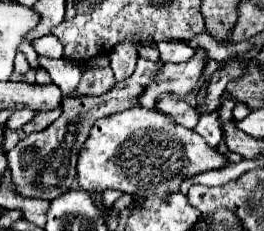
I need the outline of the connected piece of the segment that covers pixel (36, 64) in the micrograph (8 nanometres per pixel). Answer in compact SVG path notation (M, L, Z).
M26 41L18 45L18 51L22 51L22 53L26 55L26 59L28 59L28 65L30 65L34 71L38 71L38 69L44 69L44 67L40 65L40 61L38 61L38 57L36 57L34 49L32 49L30 45L26 45Z

